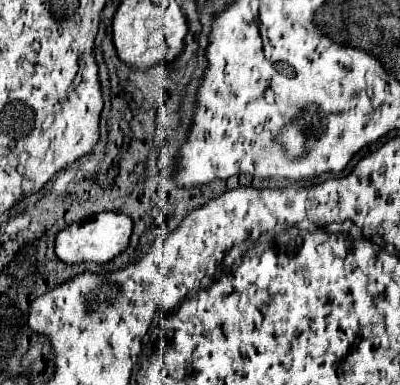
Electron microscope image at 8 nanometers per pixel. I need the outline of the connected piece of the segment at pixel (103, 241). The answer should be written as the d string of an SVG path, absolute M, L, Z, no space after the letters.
M103 211L91 217L87 223L71 223L69 227L61 229L55 237L55 253L65 263L107 263L115 255L119 255L131 237L131 219L123 213L115 211Z

